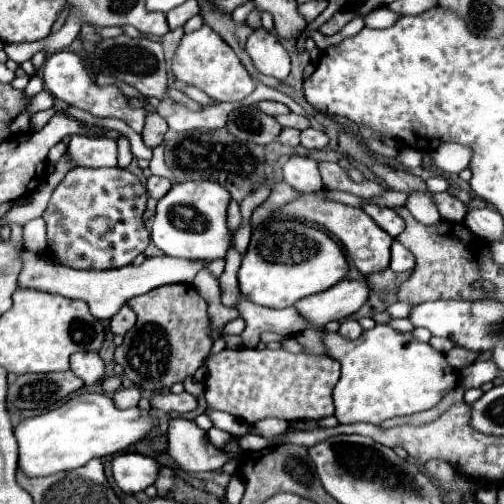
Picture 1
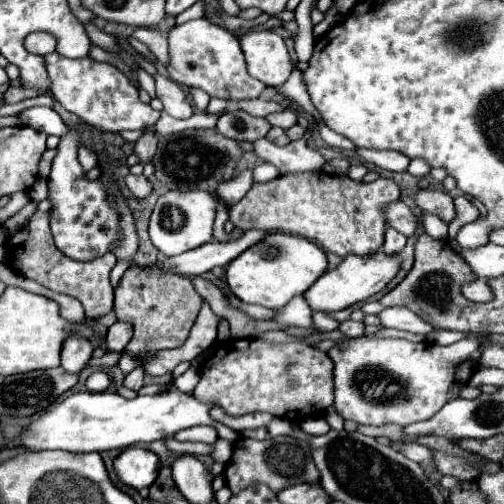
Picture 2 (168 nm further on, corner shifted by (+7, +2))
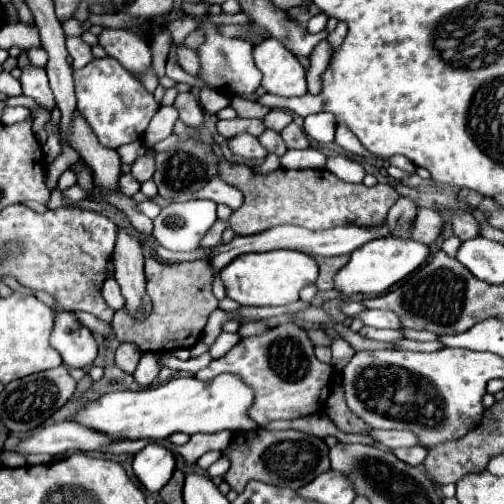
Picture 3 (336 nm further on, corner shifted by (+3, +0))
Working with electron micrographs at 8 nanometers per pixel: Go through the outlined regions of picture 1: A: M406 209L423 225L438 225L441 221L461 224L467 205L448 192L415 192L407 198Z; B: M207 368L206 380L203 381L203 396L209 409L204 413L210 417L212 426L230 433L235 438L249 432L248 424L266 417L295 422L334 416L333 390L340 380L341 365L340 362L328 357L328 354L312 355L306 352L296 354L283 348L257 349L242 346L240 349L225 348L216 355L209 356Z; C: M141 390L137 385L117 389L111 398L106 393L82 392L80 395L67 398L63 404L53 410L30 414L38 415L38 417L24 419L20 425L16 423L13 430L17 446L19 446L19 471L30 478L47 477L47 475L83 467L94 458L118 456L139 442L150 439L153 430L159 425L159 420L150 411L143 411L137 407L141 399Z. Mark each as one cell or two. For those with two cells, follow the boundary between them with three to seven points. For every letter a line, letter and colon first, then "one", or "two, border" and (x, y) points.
A: two, border (431, 193), (431, 201), (437, 208), (442, 220)
B: two, border (209, 409), (224, 410), (247, 424)
C: two, border (111, 397), (120, 408), (136, 406)

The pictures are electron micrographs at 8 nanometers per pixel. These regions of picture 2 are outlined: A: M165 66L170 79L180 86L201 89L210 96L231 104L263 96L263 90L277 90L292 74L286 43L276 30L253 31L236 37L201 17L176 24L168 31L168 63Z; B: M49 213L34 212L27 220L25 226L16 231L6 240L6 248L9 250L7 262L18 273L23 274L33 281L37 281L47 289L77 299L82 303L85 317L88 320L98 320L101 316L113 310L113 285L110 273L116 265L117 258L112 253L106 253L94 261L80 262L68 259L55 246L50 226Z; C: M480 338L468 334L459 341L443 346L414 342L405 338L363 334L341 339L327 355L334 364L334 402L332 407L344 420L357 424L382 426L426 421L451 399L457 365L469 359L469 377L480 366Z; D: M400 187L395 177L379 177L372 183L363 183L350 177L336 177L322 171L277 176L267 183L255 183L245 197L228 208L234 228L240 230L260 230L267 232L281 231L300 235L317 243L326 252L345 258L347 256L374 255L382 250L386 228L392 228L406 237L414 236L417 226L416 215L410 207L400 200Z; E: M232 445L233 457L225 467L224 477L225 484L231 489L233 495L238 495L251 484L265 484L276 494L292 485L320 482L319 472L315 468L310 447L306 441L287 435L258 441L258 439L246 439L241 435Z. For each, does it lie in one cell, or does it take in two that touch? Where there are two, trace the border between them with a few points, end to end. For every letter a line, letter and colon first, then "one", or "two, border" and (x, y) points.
A: two, border (240, 38), (239, 46), (245, 61), (246, 70), (268, 87)
B: one
C: one
D: two, border (398, 200), (392, 200), (382, 209), (386, 227)
E: one

